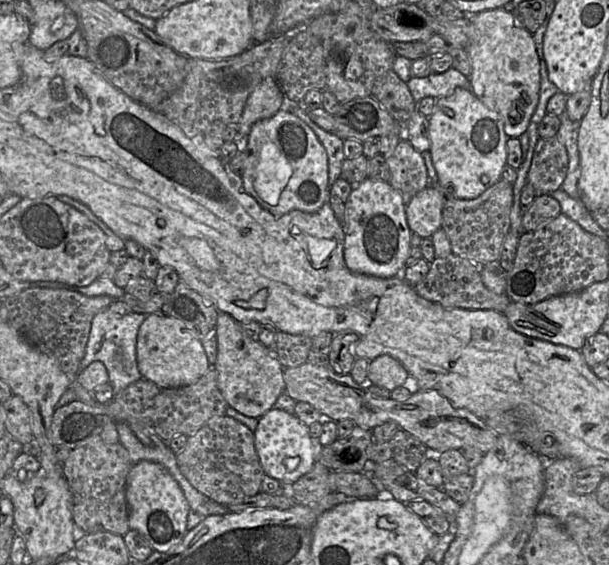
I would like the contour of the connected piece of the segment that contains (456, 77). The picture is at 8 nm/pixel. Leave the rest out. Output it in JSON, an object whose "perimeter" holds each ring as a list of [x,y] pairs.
{"perimeter":[[[452,67],[444,73],[431,73],[424,78],[411,77],[407,86],[416,103],[425,97],[449,97],[458,87],[472,91],[469,78]]]}

